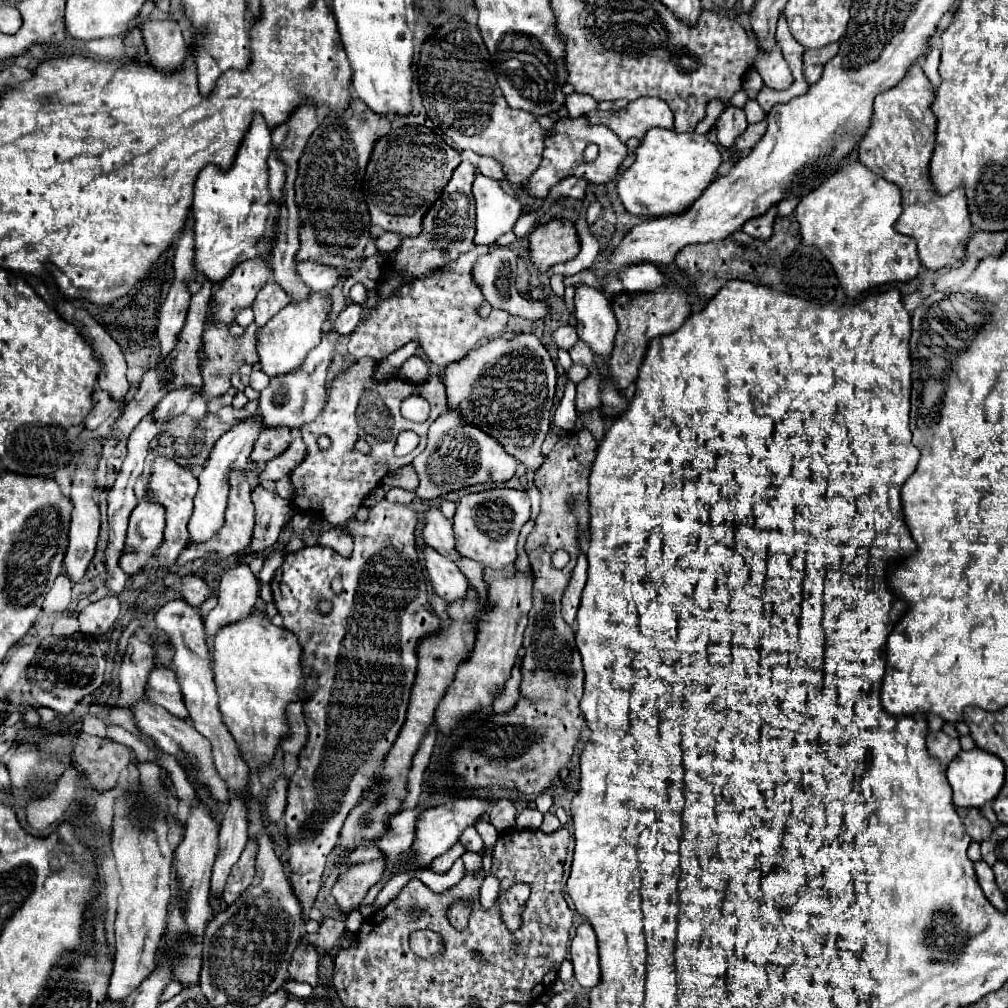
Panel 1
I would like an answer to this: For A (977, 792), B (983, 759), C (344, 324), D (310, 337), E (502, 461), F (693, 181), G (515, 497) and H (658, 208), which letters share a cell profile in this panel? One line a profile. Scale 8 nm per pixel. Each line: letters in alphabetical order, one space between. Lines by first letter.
A B
C
D
E
F H
G

